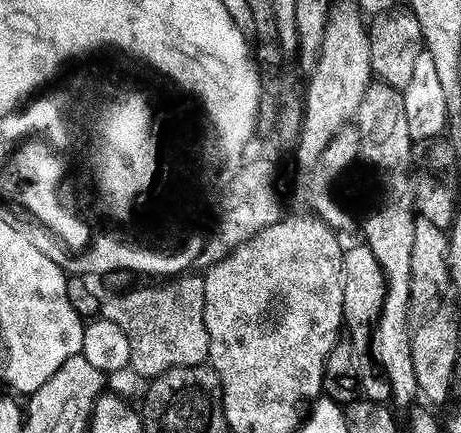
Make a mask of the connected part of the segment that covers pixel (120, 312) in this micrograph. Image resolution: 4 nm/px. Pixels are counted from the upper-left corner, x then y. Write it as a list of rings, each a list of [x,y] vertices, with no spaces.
[[[183,273],[152,287],[109,294],[101,300],[99,316],[119,326],[131,349],[129,368],[145,379],[164,371],[201,366],[207,362],[209,334],[205,325],[205,281],[201,274]]]

